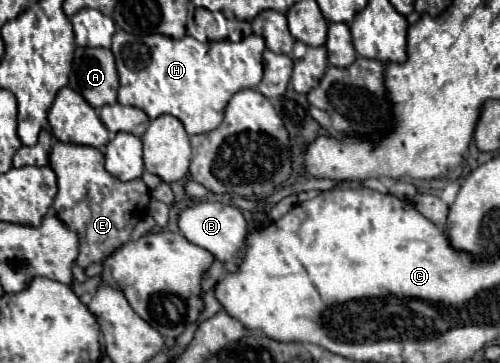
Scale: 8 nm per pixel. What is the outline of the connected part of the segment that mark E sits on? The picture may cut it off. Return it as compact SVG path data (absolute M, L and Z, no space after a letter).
M56 142L50 150L50 168L58 178L58 194L52 208L56 216L78 234L80 240L76 266L86 268L88 264L102 262L118 246L130 240L132 230L140 220L140 210L144 216L144 210L150 204L150 190L140 178L132 182L120 182L106 172L104 154L98 148L62 142Z

